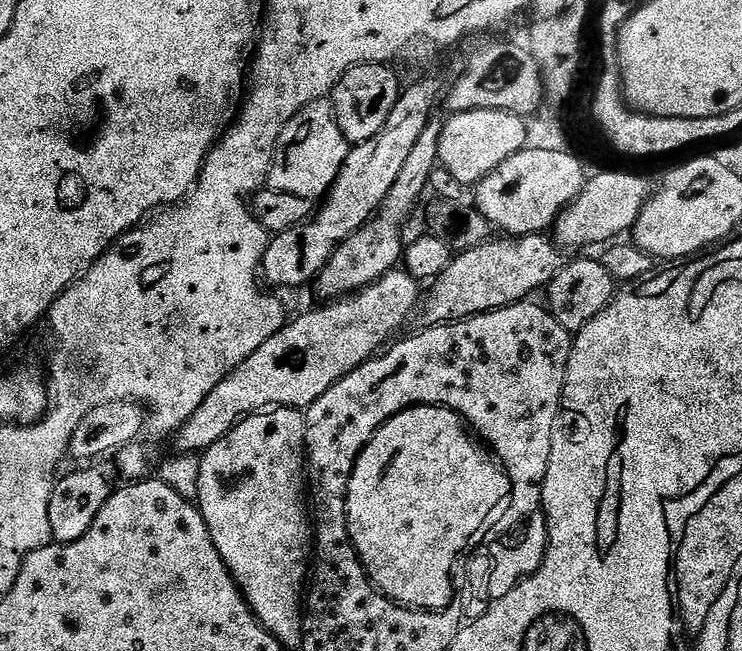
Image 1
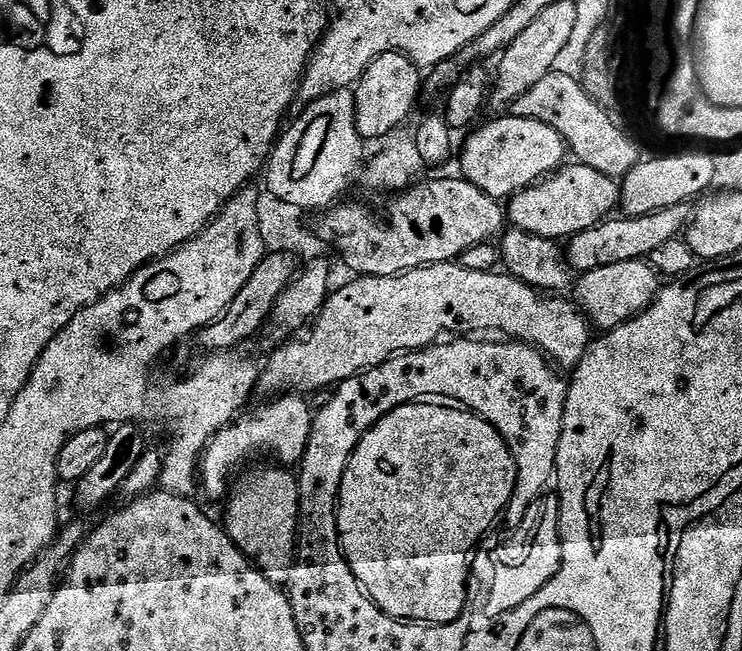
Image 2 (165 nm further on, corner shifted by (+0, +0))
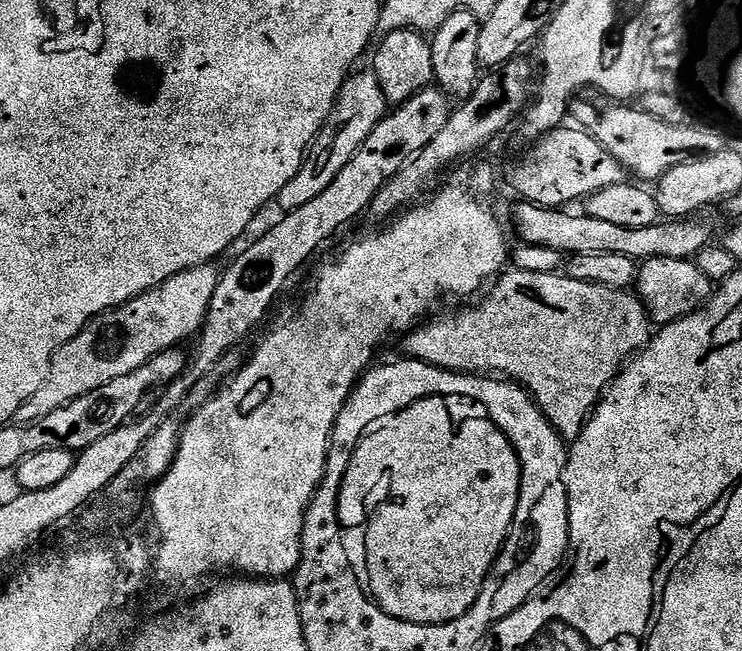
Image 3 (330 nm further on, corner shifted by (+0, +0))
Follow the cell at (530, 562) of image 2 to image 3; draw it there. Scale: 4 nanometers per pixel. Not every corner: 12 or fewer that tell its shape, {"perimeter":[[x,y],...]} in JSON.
{"perimeter":[[544,488],[488,574],[494,622],[569,555],[568,491]]}

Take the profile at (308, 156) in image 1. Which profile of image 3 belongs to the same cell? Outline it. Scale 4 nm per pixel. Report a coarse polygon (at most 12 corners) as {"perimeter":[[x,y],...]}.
{"perimeter":[[353,71],[302,170],[287,214],[314,202],[384,119],[376,73]]}

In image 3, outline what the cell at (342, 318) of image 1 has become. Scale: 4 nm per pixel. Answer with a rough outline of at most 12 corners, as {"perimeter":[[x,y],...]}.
{"perimeter":[[508,270],[403,355],[495,374],[565,442],[654,335],[631,291]]}

